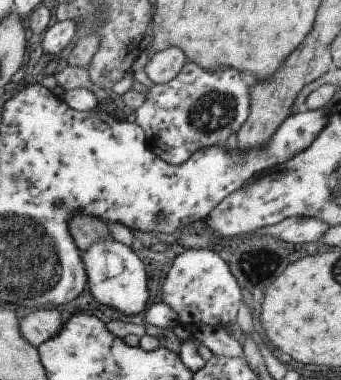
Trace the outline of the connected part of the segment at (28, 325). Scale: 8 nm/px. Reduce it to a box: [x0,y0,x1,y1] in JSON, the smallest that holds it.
[20,308,64,347]

